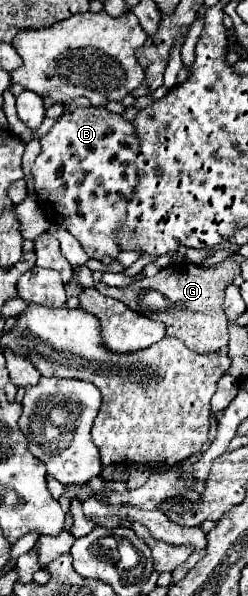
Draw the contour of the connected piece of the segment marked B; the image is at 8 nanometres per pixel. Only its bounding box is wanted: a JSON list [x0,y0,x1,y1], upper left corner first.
[33,106,137,258]

